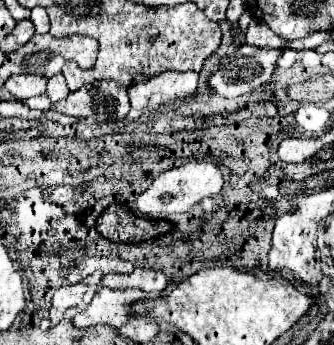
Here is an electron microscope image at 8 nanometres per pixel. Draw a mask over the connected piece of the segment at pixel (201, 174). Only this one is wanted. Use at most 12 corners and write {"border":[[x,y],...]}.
{"border":[[213,162],[159,174],[137,196],[143,218],[187,212],[215,196],[223,174]]}

